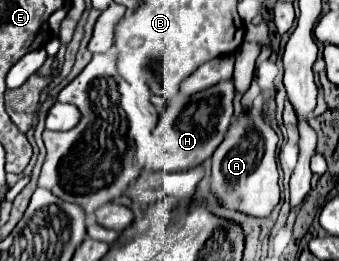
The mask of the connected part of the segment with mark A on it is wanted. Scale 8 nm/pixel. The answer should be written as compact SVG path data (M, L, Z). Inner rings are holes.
M250 110L236 116L222 140L220 148L216 148L212 156L212 192L214 198L228 206L236 208L250 216L268 216L272 208L280 200L278 186L278 162L276 162L278 134L268 124L264 114L252 116Z

